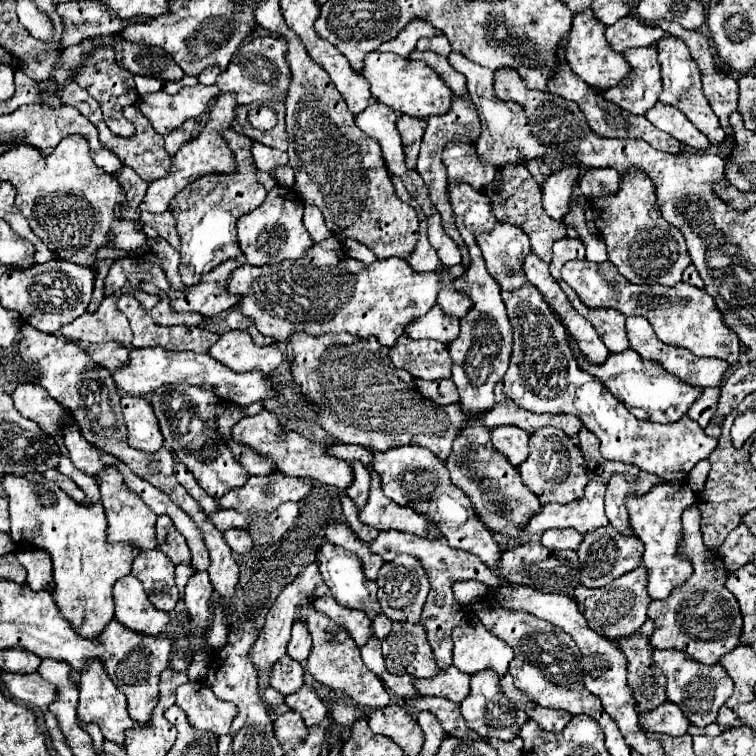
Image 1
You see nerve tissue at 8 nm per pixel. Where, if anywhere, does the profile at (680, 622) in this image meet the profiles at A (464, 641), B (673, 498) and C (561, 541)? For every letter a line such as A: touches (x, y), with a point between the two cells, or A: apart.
A: apart
B: touches (682, 553)
C: apart

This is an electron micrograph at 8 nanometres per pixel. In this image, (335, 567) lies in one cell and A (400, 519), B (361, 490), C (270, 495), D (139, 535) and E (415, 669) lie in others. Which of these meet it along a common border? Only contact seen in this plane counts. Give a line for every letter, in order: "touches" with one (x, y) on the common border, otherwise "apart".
A: apart
B: apart
C: apart
D: apart
E: touches (389, 633)

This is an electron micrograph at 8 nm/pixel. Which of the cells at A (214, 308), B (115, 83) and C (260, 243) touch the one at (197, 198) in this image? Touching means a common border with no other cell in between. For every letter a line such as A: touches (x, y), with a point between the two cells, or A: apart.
A: touches (212, 269)
B: apart
C: touches (238, 220)

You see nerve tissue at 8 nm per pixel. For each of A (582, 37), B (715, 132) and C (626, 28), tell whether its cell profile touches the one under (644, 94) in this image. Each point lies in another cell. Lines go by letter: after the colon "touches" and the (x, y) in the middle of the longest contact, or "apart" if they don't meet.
A: touches (623, 79)
B: touches (660, 71)
C: touches (638, 46)

